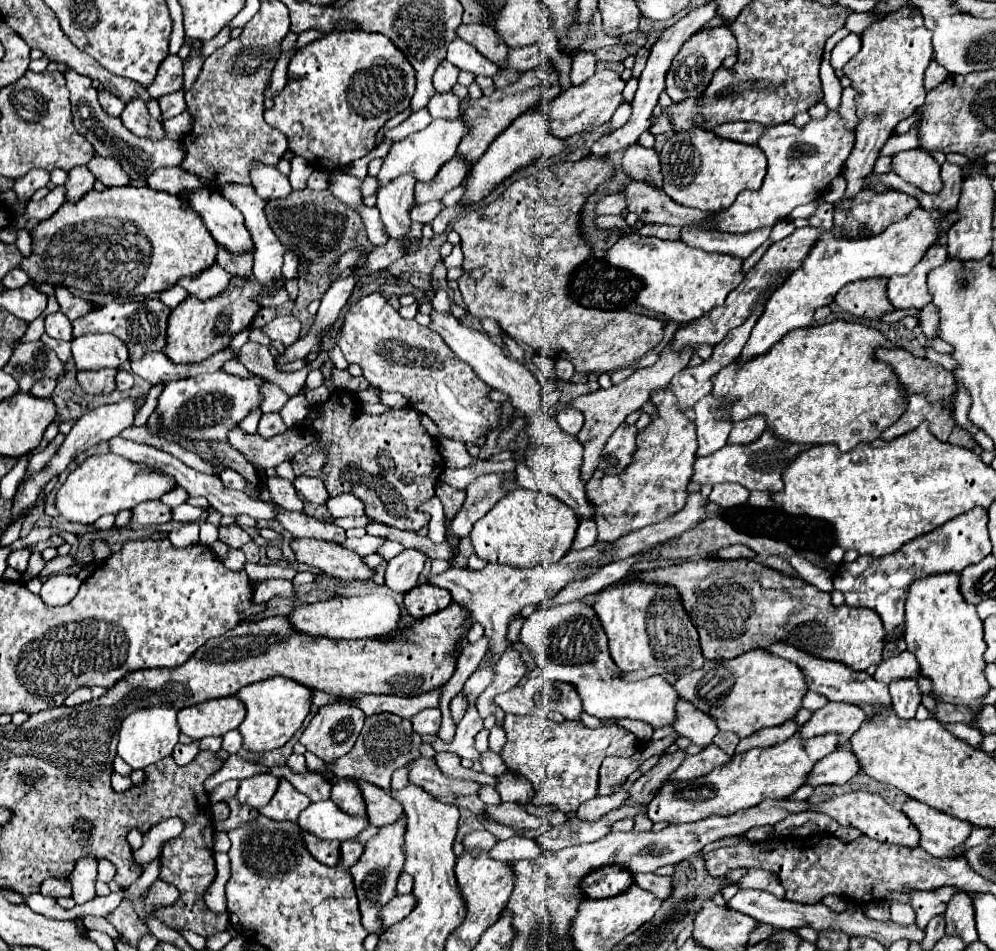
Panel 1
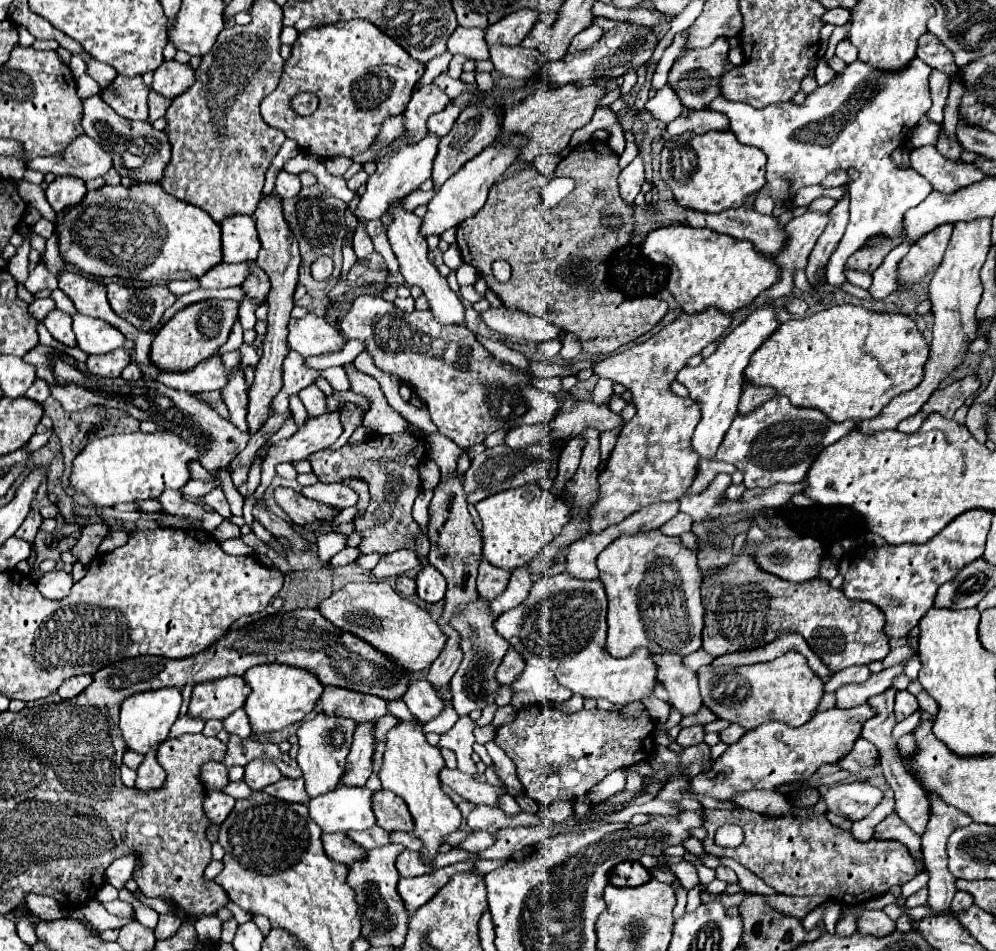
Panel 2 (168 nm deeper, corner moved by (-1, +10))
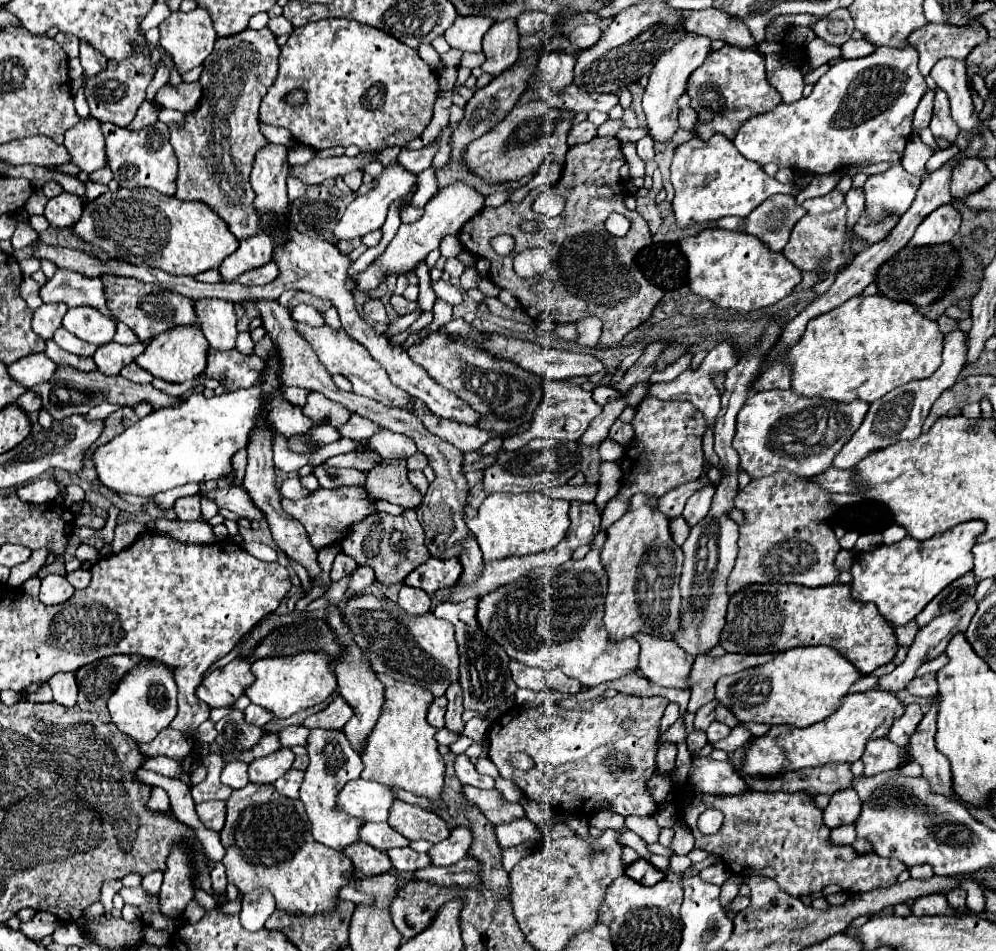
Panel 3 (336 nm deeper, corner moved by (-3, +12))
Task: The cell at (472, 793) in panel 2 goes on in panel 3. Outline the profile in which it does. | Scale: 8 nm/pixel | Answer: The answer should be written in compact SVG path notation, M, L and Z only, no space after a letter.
M465 785L465 797L469 801L473 801L483 813L485 817L497 827L501 823L509 823L513 819L521 819L525 817L525 811L519 803L509 803L505 801L497 789L491 791L483 791L483 789L475 789Z

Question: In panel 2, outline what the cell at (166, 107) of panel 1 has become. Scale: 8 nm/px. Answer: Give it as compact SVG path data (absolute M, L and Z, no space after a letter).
M149 93L149 123L153 123L155 119L163 117L169 109L171 101L167 101L167 97L159 97L159 93Z

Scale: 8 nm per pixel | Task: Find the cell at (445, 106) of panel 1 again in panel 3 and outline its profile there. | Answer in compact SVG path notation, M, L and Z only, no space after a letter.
M433 143L433 145L427 145L427 147L423 147L423 149L419 149L419 151L403 149L403 151L399 153L399 157L397 157L397 163L399 163L401 167L405 167L409 173L419 175L421 171L425 171L425 169L431 165L433 155L437 153L437 147L439 147L439 145Z

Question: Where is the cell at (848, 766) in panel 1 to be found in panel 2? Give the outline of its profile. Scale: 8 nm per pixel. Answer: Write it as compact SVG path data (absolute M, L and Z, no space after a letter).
M857 739L855 741L855 747L851 753L847 753L847 757L841 757L837 761L837 765L841 769L847 769L851 773L859 773L861 769L867 769L867 767L873 767L875 765L875 757L879 755L877 747L873 743L869 743L867 739Z

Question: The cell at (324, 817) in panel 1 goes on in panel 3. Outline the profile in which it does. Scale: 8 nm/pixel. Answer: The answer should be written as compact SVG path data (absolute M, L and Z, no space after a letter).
M353 779L349 781L337 797L339 809L353 817L363 817L365 821L387 821L389 809L395 803L395 793L391 785L377 781Z

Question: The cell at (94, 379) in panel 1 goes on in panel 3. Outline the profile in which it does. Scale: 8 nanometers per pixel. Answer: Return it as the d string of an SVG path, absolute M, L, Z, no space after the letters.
M107 343L101 345L95 351L95 363L101 373L105 375L117 375L125 365L129 365L137 355L145 351L145 343L133 343L133 345L121 345L121 343Z

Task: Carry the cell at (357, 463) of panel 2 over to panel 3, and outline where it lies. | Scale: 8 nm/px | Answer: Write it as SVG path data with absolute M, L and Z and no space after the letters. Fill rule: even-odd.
M407 509L403 515L399 517L391 517L387 513L373 513L367 519L363 519L361 523L357 523L357 527L353 527L347 537L341 543L341 551L349 557L355 559L357 565L367 565L375 571L375 577L379 583L383 585L393 585L393 583L403 583L403 579L421 563L425 563L431 555L423 543L423 529L417 521L415 509ZM391 531L401 531L403 533L403 543L407 543L405 551L397 551L393 549L393 545L389 545L389 535Z

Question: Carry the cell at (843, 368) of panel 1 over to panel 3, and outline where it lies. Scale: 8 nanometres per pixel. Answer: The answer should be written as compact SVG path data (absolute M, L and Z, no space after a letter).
M859 295L815 317L801 341L789 347L779 361L793 363L791 383L793 391L801 395L843 403L855 399L873 403L911 379L929 377L941 365L943 339L945 335L939 331L939 325L915 305L883 295Z

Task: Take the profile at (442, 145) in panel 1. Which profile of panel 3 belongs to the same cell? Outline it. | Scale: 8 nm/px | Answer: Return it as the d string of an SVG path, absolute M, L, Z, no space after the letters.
M397 163L385 167L383 175L375 179L375 183L377 183L375 189L369 191L367 195L359 195L359 197L357 197L353 203L349 203L349 207L345 209L343 217L339 219L337 227L333 229L333 239L335 239L335 243L339 243L339 241L351 241L351 239L355 239L355 237L363 237L363 235L367 235L367 233L371 233L371 231L381 229L381 225L385 223L389 205L391 205L395 199L405 197L405 195L411 191L415 179L417 179L417 177L415 177L413 173L409 173L407 169L403 169L403 167L397 165Z

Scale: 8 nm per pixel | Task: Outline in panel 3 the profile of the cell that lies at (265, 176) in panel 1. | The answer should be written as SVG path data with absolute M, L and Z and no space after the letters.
M287 177L287 195L289 195L289 201L295 201L297 197L305 195L305 191L307 191L307 185L301 183L301 179Z

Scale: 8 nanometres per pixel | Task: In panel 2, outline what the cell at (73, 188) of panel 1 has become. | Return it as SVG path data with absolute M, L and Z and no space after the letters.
M55 177L55 181L49 183L45 191L47 201L55 213L61 213L67 207L77 205L85 197L85 193L85 181L79 181L79 177Z

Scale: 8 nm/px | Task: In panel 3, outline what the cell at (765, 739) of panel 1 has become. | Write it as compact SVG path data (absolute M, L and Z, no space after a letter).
M713 721L711 725L709 725L709 729L707 729L707 737L709 737L709 743L717 743L717 741L721 741L723 737L727 737L729 735L729 727L725 725L725 723L719 723L719 721Z

